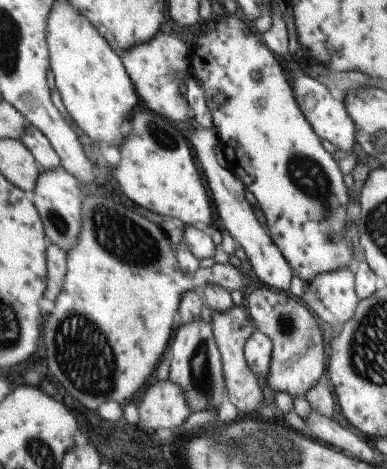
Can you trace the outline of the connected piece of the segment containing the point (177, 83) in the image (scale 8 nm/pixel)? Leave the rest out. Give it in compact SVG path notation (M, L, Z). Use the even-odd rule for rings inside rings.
M160 31L147 42L130 46L126 51L123 51L122 59L126 63L138 95L145 106L161 116L176 120L176 123L181 124L187 130L193 125L198 125L186 99L189 44L171 32L165 34L165 32Z

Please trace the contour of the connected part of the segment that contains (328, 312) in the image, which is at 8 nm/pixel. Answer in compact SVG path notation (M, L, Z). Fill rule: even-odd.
M343 267L319 273L304 285L301 299L321 320L348 321L359 299L353 269Z

